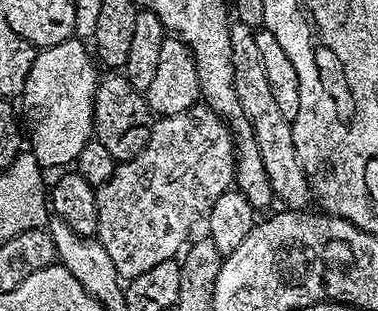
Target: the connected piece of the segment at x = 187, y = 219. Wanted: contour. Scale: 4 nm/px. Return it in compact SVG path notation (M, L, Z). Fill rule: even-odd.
M196 105L192 109L184 109L184 113L155 118L148 145L144 145L136 157L121 160L110 180L96 191L96 238L112 257L116 273L123 280L140 277L140 273L160 265L160 261L175 258L183 250L184 244L191 238L190 230L194 222L205 216L220 193L231 190L235 158L234 135L230 132L230 126L211 107Z

